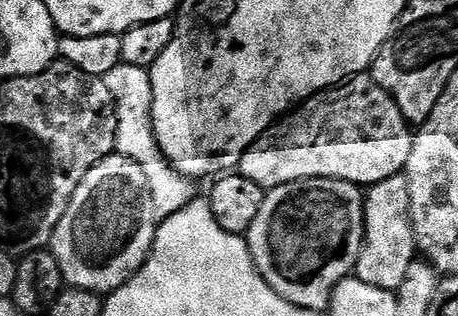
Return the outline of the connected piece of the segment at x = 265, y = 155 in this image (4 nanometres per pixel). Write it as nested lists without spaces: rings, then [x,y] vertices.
[[[356,75],[342,81],[339,85],[335,85],[332,89],[323,89],[320,93],[314,93],[308,101],[302,105],[295,106],[290,113],[279,118],[275,124],[269,126],[256,141],[251,144],[245,151],[245,155],[239,160],[237,166],[238,176],[245,179],[253,179],[253,183],[257,183],[265,191],[270,191],[281,187],[290,181],[300,181],[301,179],[341,179],[348,181],[360,187],[370,187],[381,183],[381,179],[389,179],[390,177],[400,176],[406,170],[409,163],[409,151],[413,140],[413,129],[407,120],[401,115],[401,107],[397,107],[397,103],[390,97],[381,86],[374,81],[369,75]]]

